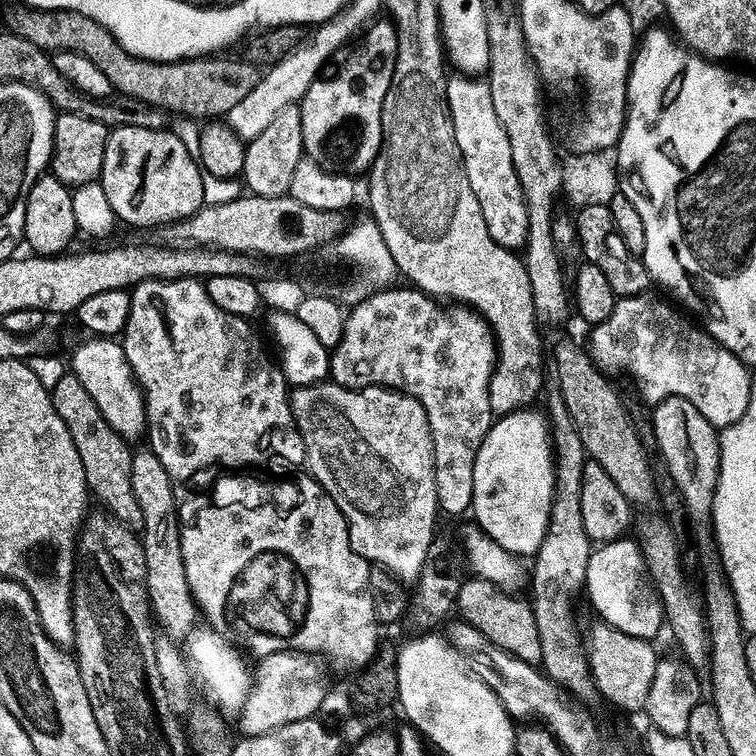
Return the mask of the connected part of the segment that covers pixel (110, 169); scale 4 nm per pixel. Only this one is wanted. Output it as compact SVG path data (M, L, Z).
M119 127L109 135L106 146L106 162L102 185L116 214L117 221L129 224L132 228L158 228L186 221L205 207L205 173L201 165L187 152L186 146L171 130L153 130L150 128Z

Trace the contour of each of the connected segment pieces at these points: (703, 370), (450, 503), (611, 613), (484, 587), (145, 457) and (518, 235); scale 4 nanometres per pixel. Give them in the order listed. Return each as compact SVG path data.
M645 294L642 296L635 296L629 300L617 299L616 309L614 314L610 314L610 318L606 322L595 325L591 329L592 332L592 348L590 347L590 355L592 357L593 363L596 364L597 368L601 370L602 373L607 374L609 377L615 378L619 372L625 372L630 379L636 383L636 388L640 391L640 396L645 400L649 406L655 406L662 403L663 400L669 400L671 396L681 396L683 400L688 400L692 405L694 405L699 412L706 418L706 422L710 422L718 430L728 430L735 429L736 425L743 421L744 417L748 415L748 408L754 403L754 396L752 396L752 380L748 375L750 375L749 369L737 358L734 354L730 354L726 349L720 347L707 332L701 330L699 327L692 328L693 321L691 319L683 320L670 305L664 300L659 300L658 297L652 296L653 294Z
M388 290L388 304L392 304L392 312L388 312L388 316L412 316L412 320L392 320L392 332L396 332L396 336L400 336L400 332L404 332L404 336L400 336L400 340L404 340L404 344L400 344L400 356L392 356L392 360L396 360L396 372L392 372L392 380L396 380L396 384L404 384L404 393L417 399L418 402L425 407L426 414L429 416L429 426L433 434L433 446L436 453L434 454L434 474L437 475L437 494L438 506L443 515L448 516L464 516L473 511L472 503L474 502L474 462L478 458L478 450L482 446L482 442L488 437L488 431L494 423L494 413L491 408L491 380L492 373L496 369L497 363L497 341L491 324L484 319L477 311L468 306L456 306L452 312L452 316L441 306L433 297L419 290Z
M625 538L612 544L599 545L589 562L586 597L592 603L599 619L612 628L630 634L630 638L655 641L660 631L665 631L666 617L656 589L644 564L644 555L635 539Z
M477 578L465 579L462 590L458 594L456 612L463 623L474 626L478 634L490 638L494 646L506 650L514 658L527 664L542 665L542 645L539 638L538 623L532 605L527 599L519 600L519 595L506 592L493 582Z
M149 449L137 451L132 457L131 482L144 518L141 544L146 558L149 604L162 632L166 631L174 640L186 639L187 641L195 633L196 618L198 620L200 614L189 589L189 580L186 578L179 504L176 501L170 474L166 473L166 468L156 456L155 451Z
M456 75L449 77L447 100L454 122L455 138L462 151L462 161L466 166L470 185L482 206L484 219L494 242L508 250L523 251L528 245L529 212L514 168L510 138L498 118L491 88L485 79Z

